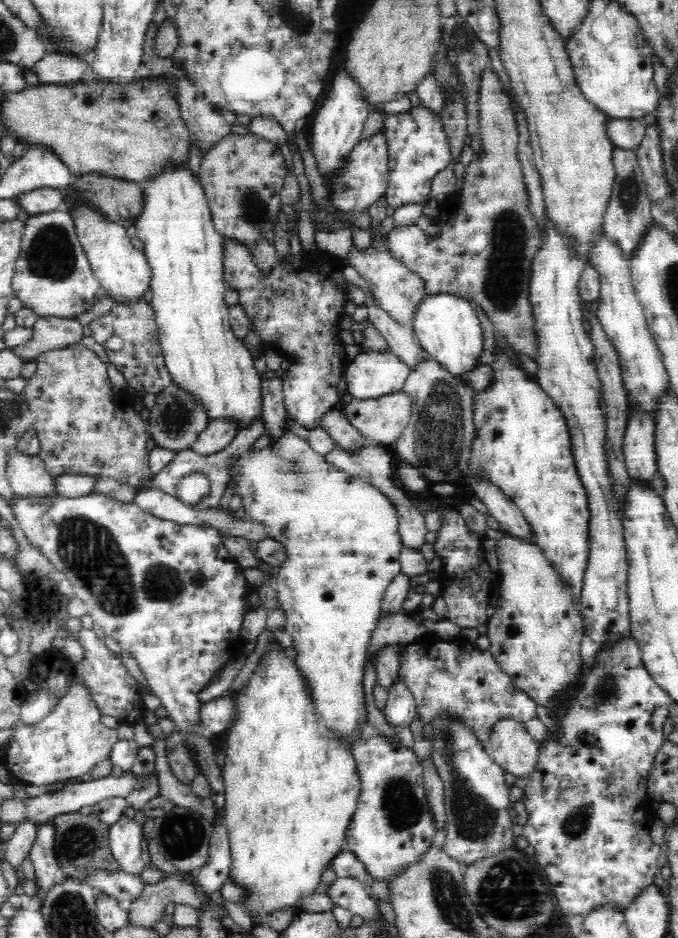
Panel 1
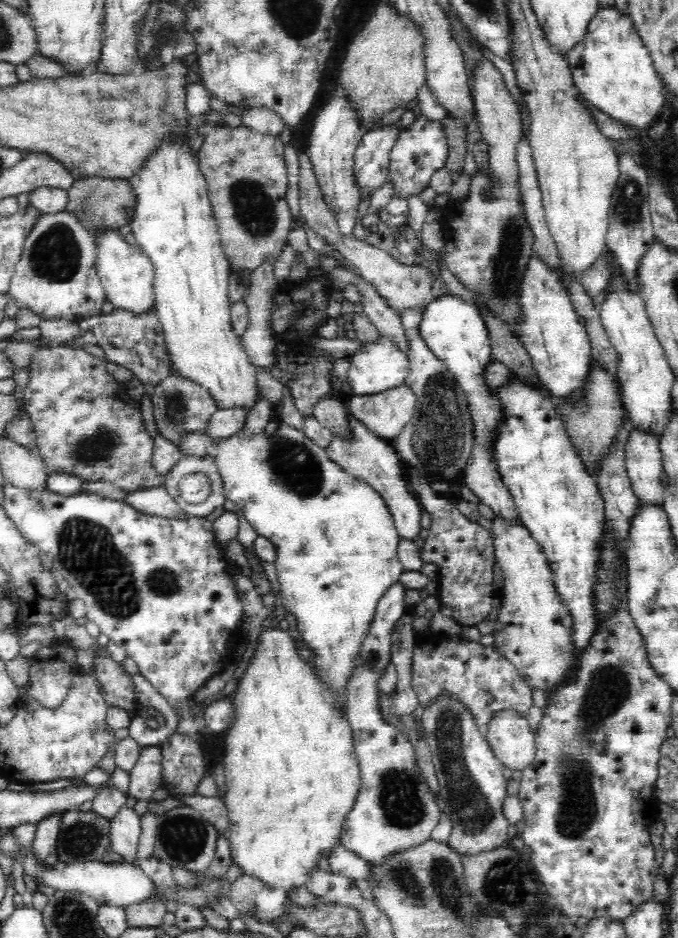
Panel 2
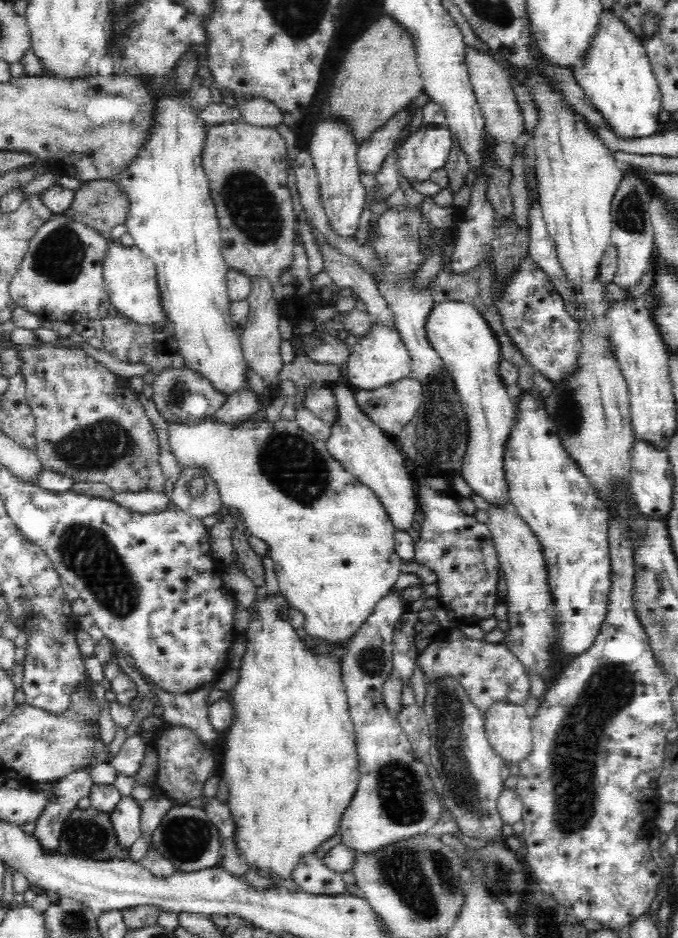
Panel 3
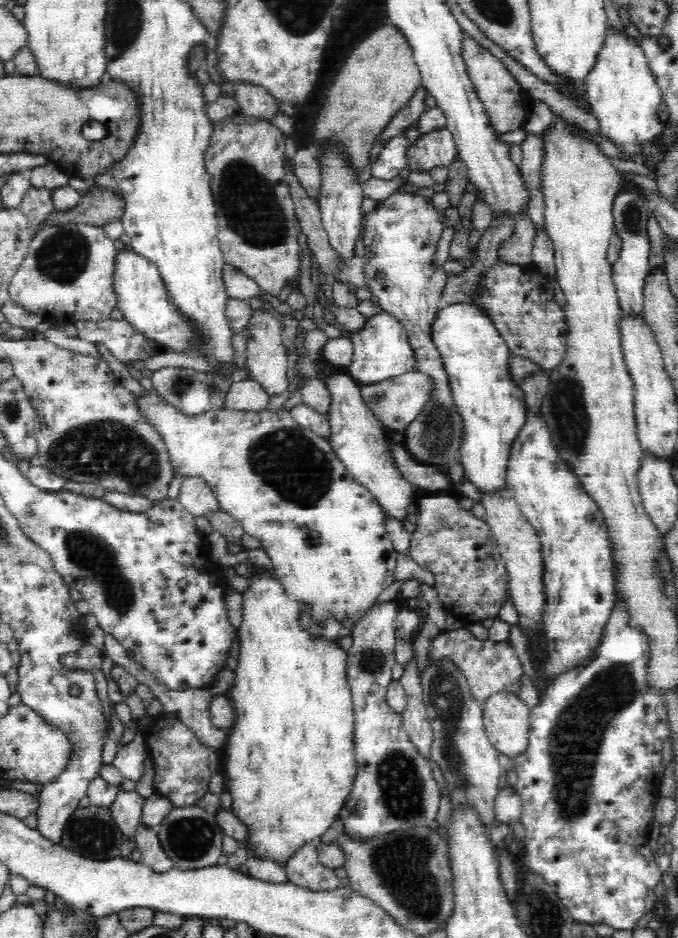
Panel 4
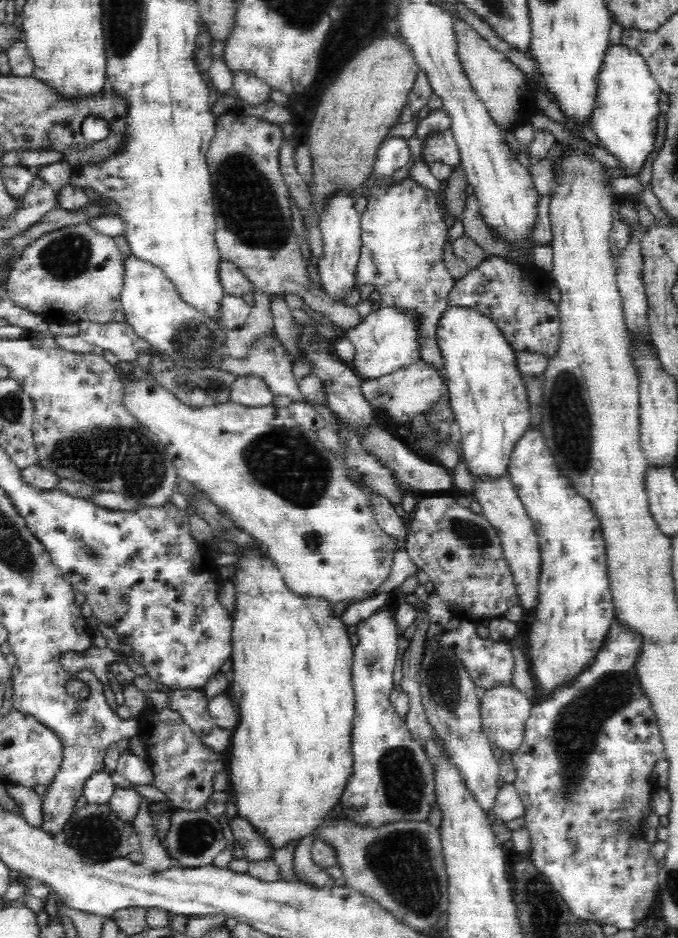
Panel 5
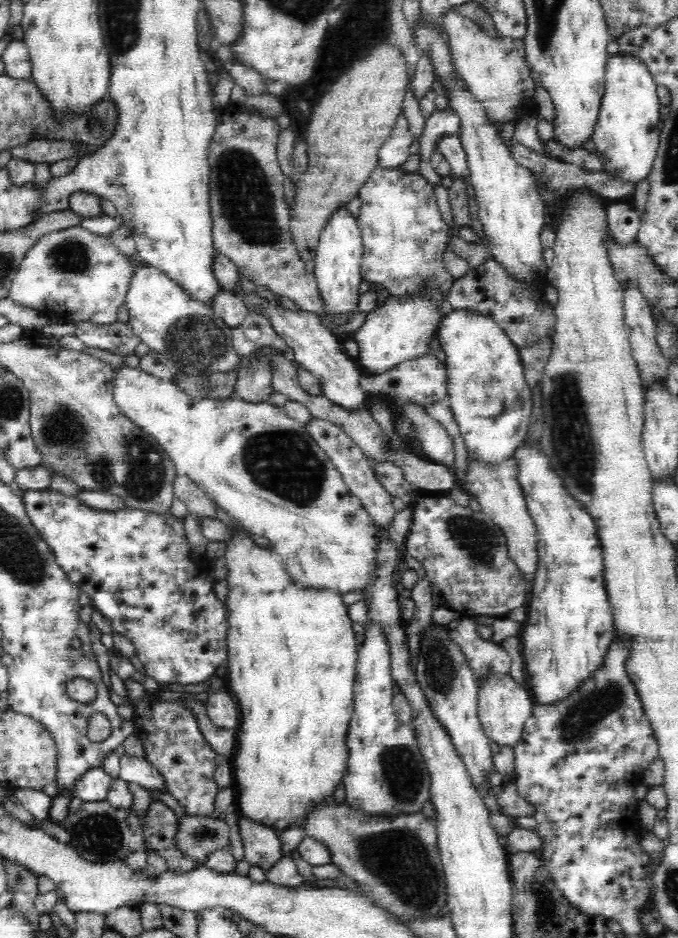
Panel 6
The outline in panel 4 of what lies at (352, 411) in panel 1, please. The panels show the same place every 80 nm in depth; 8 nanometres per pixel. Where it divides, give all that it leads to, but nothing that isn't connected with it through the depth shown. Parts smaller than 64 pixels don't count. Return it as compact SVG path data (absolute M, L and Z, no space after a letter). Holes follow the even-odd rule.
M418 369L360 387L362 401L370 408L384 429L398 432L404 432L420 415L420 412L427 406L428 400L432 399L432 392L434 392L434 377Z

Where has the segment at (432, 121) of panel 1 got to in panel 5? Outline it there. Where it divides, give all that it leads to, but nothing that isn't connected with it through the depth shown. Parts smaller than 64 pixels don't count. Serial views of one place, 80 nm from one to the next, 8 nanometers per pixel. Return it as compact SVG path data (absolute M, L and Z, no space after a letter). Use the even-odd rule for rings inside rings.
M442 130L426 140L423 148L425 163L442 161L453 168L461 164L460 151L451 130Z

